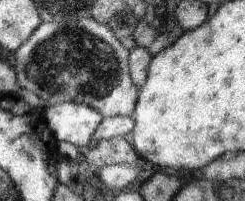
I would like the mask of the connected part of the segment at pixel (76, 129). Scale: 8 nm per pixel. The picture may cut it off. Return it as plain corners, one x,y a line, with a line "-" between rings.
73,101
51,105
43,113
58,141
68,141
76,147
88,146
104,119
93,107

